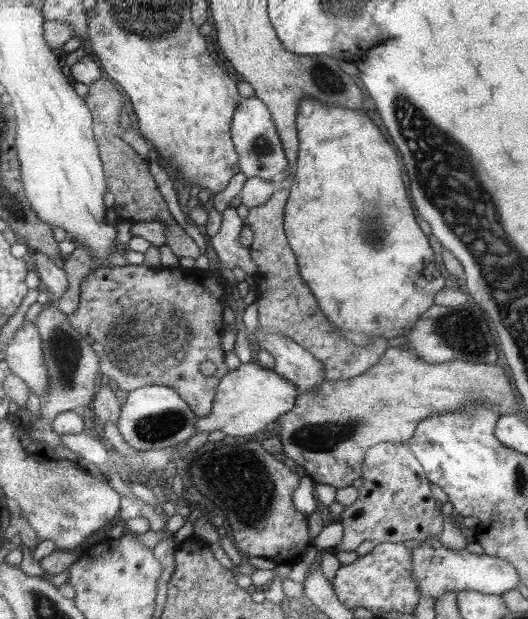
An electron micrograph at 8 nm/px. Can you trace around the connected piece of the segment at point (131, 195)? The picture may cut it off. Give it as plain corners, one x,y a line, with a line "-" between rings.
104,77
93,81
87,87
88,92
83,101
91,110
94,138
98,143
99,156
104,161
104,175
107,177
109,192
115,198
110,207
114,219
130,223
136,221
160,221
160,223
164,223
165,243
170,251
177,258
191,257
195,260
200,254
198,247
168,212
166,203
156,189
152,175
148,172
148,161
140,158
128,144
118,137
120,112
123,111
124,107
122,95

